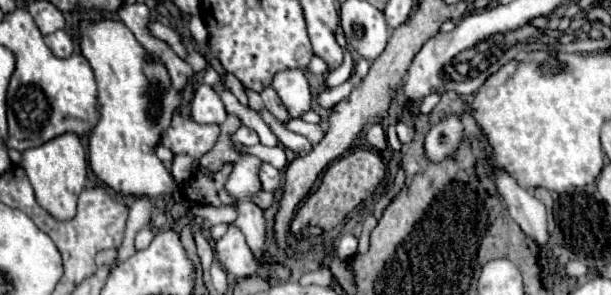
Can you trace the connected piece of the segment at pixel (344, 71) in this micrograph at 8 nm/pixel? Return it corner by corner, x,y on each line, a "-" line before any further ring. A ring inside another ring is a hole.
347,48
344,51
343,64
339,68
335,68
331,74
323,76
323,84
325,88
335,88
339,84
343,84
349,76
351,76
351,64
353,64
353,58
351,58
351,52

